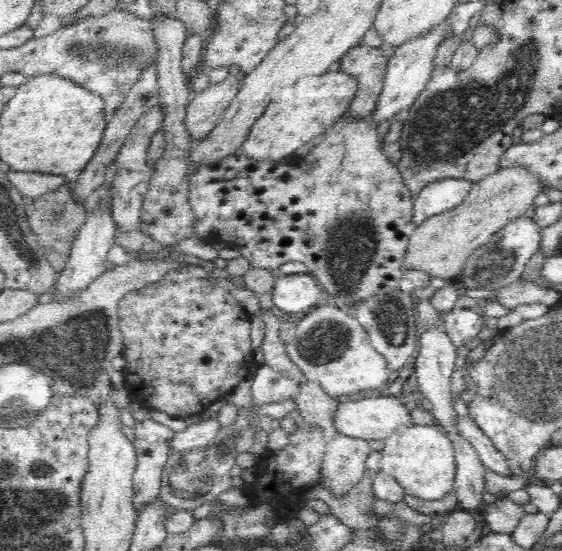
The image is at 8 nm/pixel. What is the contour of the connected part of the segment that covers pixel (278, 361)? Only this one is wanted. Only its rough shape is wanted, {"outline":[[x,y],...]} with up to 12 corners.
{"outline":[[260,309],[265,322],[264,364],[300,386],[305,374],[290,360],[280,336],[282,319]]}

